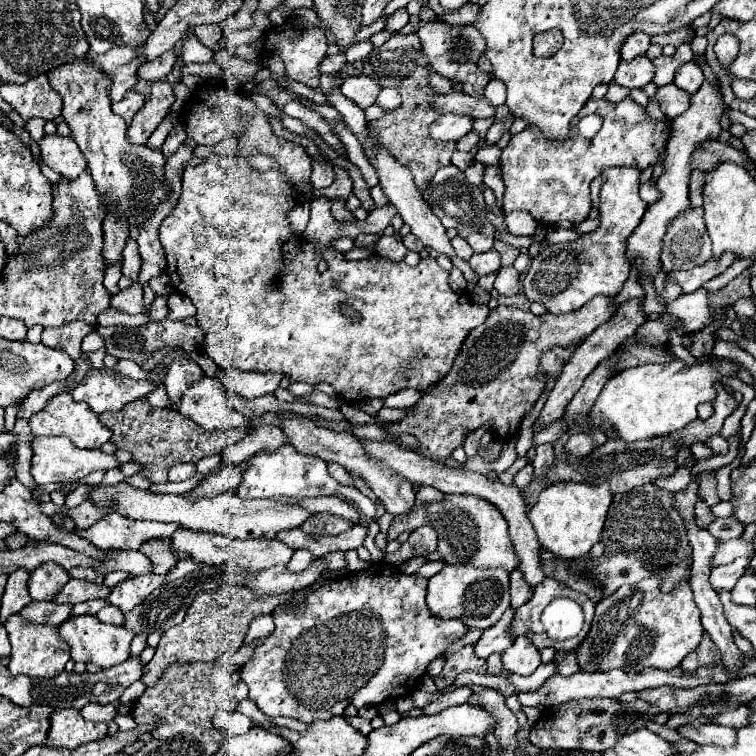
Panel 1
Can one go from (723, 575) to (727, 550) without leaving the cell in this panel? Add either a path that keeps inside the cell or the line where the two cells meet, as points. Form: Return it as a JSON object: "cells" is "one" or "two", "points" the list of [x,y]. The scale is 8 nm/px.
{"cells":"two","points":[[712,567],[732,563],[732,560],[738,558],[751,558]]}

